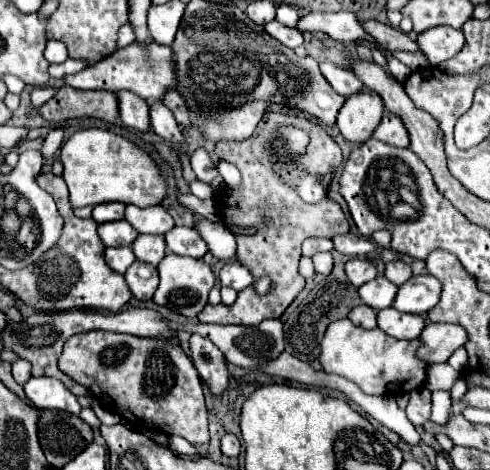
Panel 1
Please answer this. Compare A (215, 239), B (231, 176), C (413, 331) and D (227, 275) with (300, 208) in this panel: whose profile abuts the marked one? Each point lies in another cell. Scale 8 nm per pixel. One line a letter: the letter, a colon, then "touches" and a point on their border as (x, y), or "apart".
A: touches (236, 245)
B: touches (238, 171)
C: apart
D: touches (247, 268)

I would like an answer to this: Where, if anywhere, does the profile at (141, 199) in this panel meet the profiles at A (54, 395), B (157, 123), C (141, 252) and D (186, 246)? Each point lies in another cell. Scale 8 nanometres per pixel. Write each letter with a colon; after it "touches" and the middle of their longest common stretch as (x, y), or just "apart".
A: apart
B: apart
C: apart
D: apart

